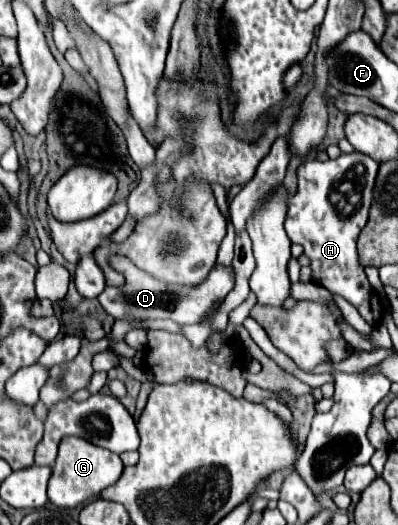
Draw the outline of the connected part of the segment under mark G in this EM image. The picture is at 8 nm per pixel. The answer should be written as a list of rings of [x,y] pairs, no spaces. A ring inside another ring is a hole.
[[[64,437],[60,443],[60,449],[58,449],[52,477],[48,481],[48,499],[56,507],[64,507],[64,509],[78,507],[78,505],[90,501],[92,497],[96,497],[102,489],[114,485],[120,479],[122,469],[124,469],[122,459],[116,453],[96,447],[80,437]]]

